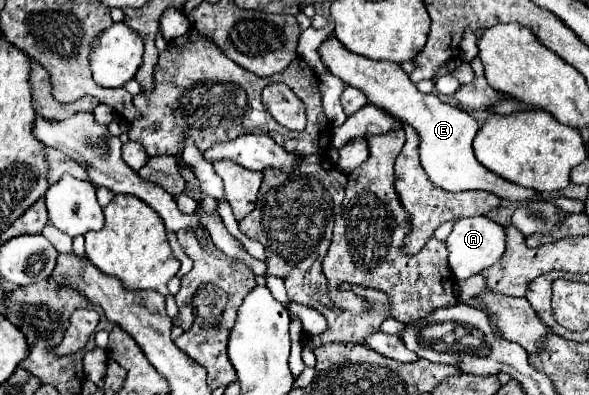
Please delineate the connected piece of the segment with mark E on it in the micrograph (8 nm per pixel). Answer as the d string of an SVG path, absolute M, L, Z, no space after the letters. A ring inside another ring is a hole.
M328 37L320 45L318 53L320 53L324 65L334 75L338 75L346 85L364 91L364 95L368 97L368 101L372 105L390 113L398 121L412 125L418 131L420 161L434 185L446 189L446 191L452 191L452 193L460 193L460 191L468 191L468 189L484 189L484 191L494 193L508 201L528 201L528 199L536 197L536 191L524 189L510 181L504 181L504 179L496 177L496 173L484 169L478 163L474 149L472 149L472 141L478 133L476 119L470 113L462 111L460 107L444 103L434 93L430 93L430 95L420 93L416 89L416 85L410 81L408 73L404 73L400 65L390 63L390 61L364 59L362 55L350 53L346 47L342 47L342 43L336 37ZM364 61L366 61L366 65L364 65Z

